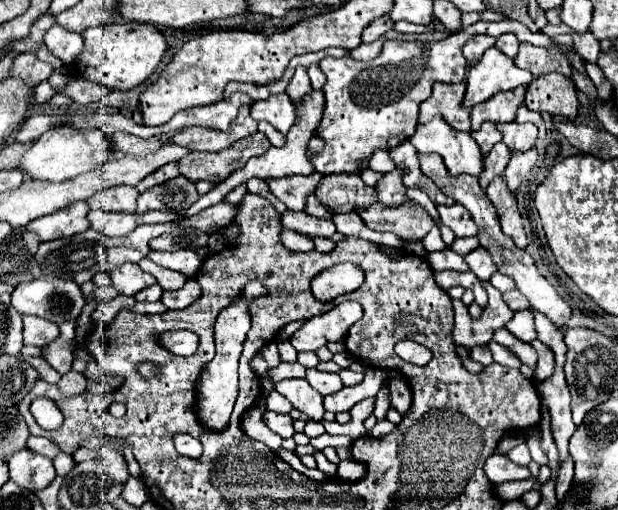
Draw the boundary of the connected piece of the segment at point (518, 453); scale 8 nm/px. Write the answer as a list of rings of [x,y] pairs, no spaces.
[[[521,443],[521,445],[517,445],[515,449],[511,449],[511,451],[507,453],[507,457],[509,457],[513,463],[517,463],[517,465],[529,465],[529,463],[531,463],[531,455],[529,455],[529,449],[527,449],[527,443]]]

